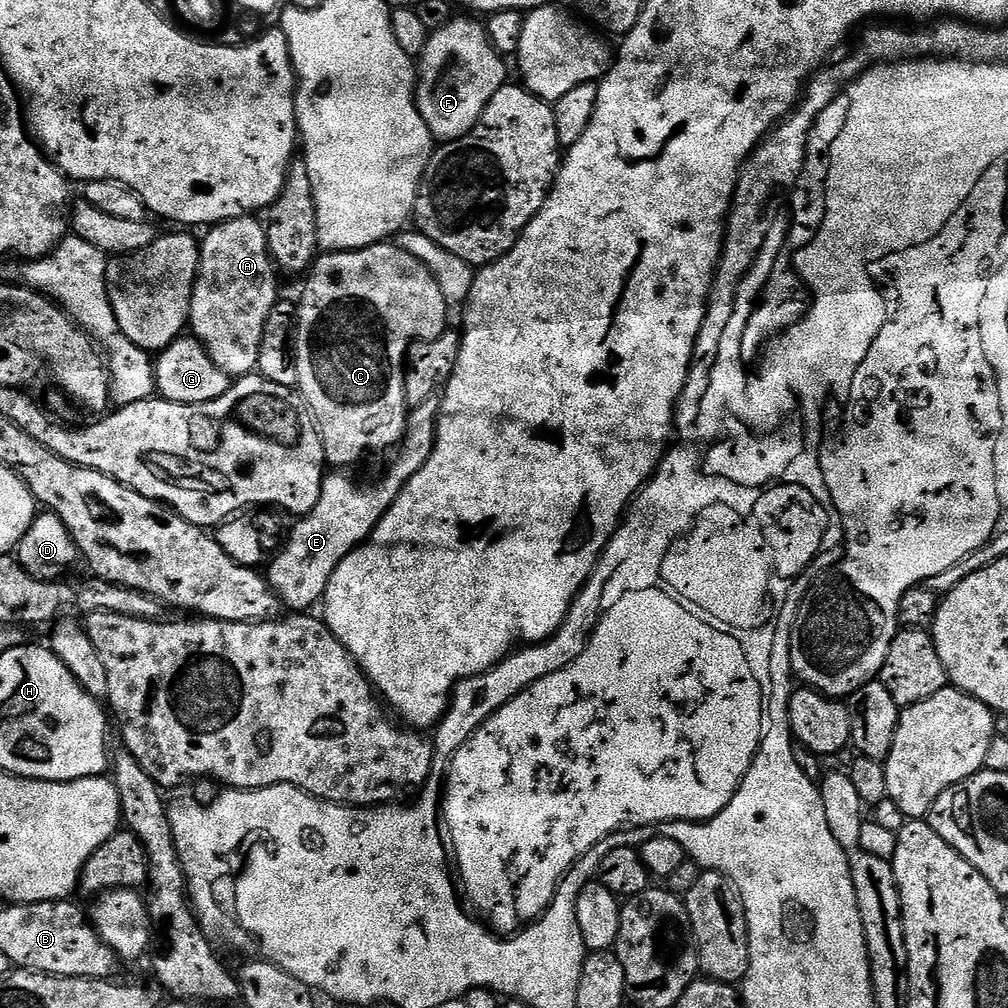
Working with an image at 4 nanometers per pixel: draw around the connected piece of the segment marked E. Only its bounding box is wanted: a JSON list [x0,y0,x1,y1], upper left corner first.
[267,398,440,614]

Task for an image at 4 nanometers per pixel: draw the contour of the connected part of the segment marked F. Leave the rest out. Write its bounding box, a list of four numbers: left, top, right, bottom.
[416,18,509,141]

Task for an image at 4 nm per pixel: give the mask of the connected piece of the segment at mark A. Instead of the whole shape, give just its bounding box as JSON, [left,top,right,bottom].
[190,215,278,378]

